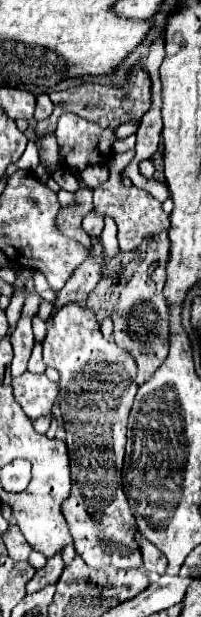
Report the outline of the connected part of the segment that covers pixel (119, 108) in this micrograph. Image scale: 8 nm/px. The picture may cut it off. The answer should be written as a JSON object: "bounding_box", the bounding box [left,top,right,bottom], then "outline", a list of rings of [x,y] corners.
{"bounding_box":[35,68,151,138],"outline":[[[137,68],[131,76],[129,76],[129,84],[125,88],[113,88],[113,86],[99,86],[99,84],[89,84],[89,86],[77,86],[77,88],[71,88],[71,90],[65,90],[65,92],[53,92],[51,94],[51,102],[55,104],[55,110],[53,114],[43,120],[43,122],[37,122],[35,126],[35,136],[41,138],[49,132],[55,130],[55,124],[57,124],[57,118],[65,112],[73,112],[89,122],[95,122],[95,124],[101,124],[101,128],[117,128],[121,126],[123,122],[129,122],[129,120],[141,120],[143,114],[149,110],[151,106],[151,80],[149,76],[145,74],[145,70]]]}

